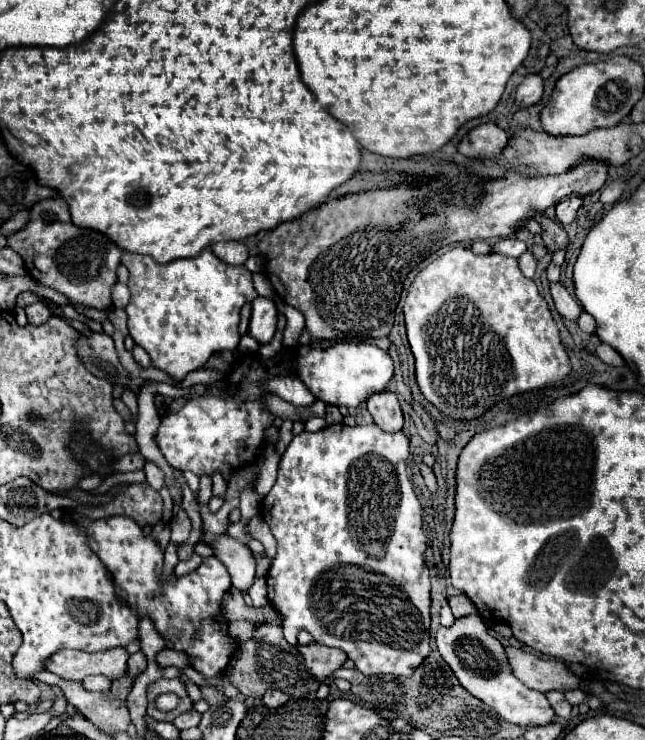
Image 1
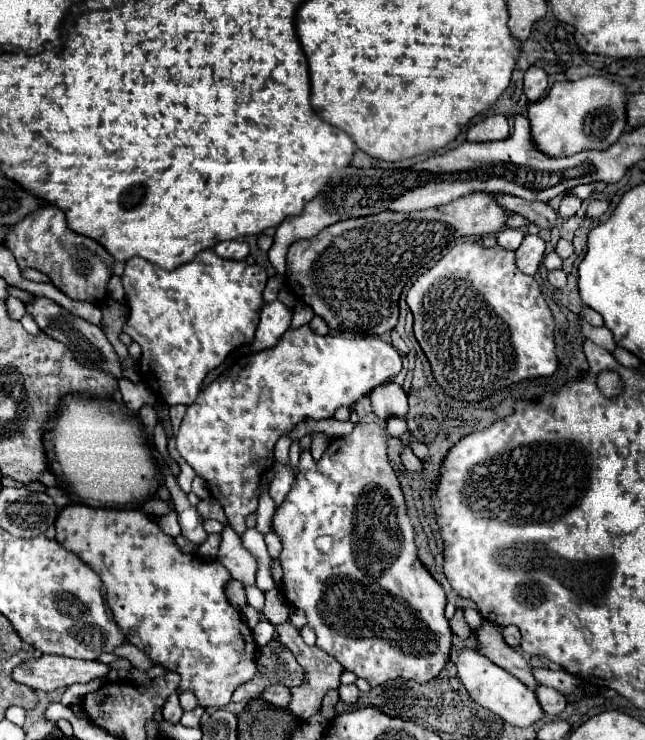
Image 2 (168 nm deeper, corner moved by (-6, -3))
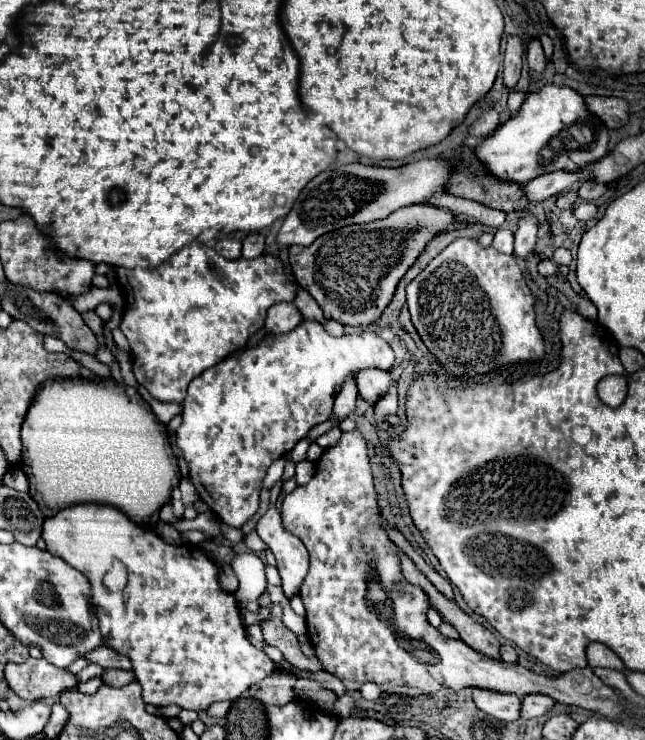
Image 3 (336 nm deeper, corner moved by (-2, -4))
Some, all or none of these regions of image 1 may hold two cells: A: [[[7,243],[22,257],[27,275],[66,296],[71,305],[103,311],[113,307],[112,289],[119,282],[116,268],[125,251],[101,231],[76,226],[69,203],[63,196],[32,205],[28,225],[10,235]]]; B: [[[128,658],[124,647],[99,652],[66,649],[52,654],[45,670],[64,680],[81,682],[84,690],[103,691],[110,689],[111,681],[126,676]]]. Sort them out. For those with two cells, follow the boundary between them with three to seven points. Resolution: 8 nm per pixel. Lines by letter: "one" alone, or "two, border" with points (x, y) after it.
A: one
B: two, border (81, 681), (88, 674), (100, 674), (110, 681)

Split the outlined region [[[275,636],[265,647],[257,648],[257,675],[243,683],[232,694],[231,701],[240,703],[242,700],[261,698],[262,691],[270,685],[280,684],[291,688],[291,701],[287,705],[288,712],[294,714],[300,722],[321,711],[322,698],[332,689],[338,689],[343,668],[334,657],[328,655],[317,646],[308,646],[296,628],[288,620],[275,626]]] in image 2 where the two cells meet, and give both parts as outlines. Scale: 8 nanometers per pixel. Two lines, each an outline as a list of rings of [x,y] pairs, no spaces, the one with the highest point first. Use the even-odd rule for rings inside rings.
[[[289,620],[275,626],[275,636],[280,641],[280,644],[284,645],[285,649],[292,651],[292,654],[305,674],[303,685],[291,688],[291,701],[289,705],[287,705],[288,712],[294,714],[299,722],[313,715],[318,715],[321,711],[322,698],[324,695],[332,689],[338,689],[341,685],[340,677],[343,673],[343,668],[334,657],[328,655],[328,653],[322,649],[317,646],[309,647],[306,645],[299,633],[299,629],[292,625]]]
[[[277,637],[265,647],[257,648],[257,662],[257,675],[234,691],[231,698],[234,703],[261,698],[262,691],[270,685],[280,684],[295,688],[304,683],[305,674],[302,667],[292,651],[285,649]]]

